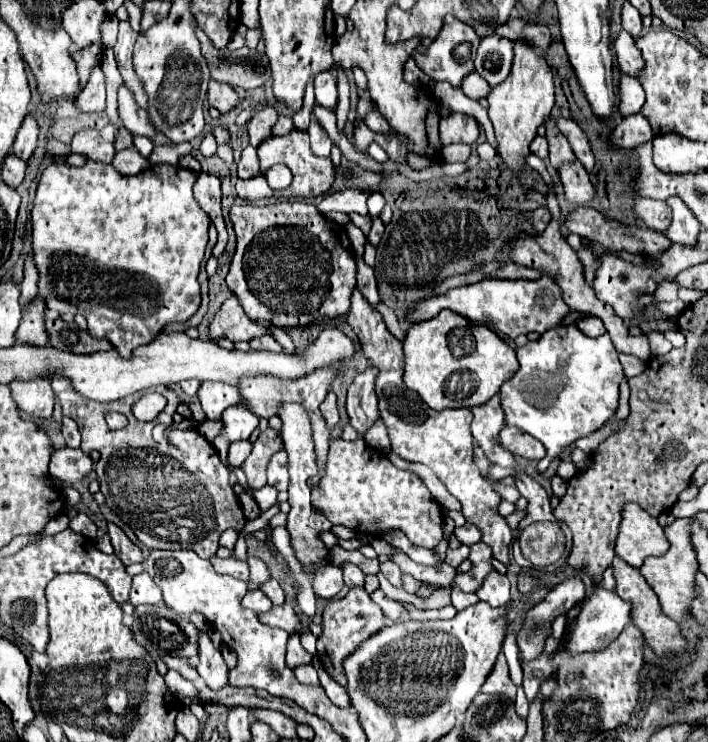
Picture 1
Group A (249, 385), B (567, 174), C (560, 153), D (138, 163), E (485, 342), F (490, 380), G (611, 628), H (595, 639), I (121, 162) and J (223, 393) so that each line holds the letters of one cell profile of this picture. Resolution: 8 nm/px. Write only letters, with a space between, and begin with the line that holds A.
A
B
C
D I
E F
G H
J

